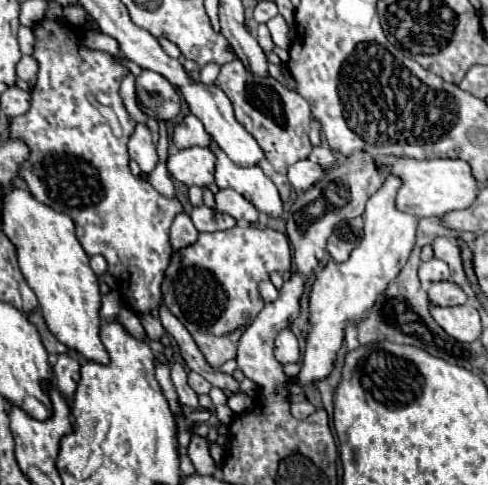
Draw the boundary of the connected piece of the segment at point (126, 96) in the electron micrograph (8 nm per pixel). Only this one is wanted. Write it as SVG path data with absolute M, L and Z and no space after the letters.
M129 72L120 87L120 96L128 113L136 123L146 124L152 130L152 140L155 145L159 140L159 127L157 121L147 117L138 107L135 99L135 77Z

